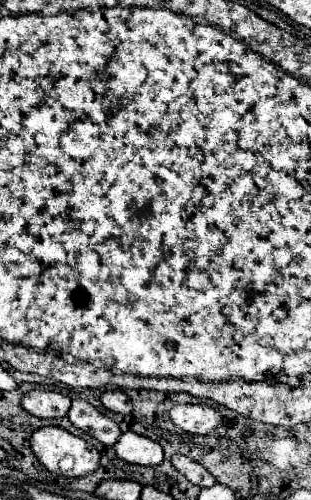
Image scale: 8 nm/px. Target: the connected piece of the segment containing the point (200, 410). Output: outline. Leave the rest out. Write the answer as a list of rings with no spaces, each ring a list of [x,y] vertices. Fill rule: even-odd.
[[[176,404],[170,410],[170,418],[190,434],[210,434],[224,422],[224,416],[208,404]]]

